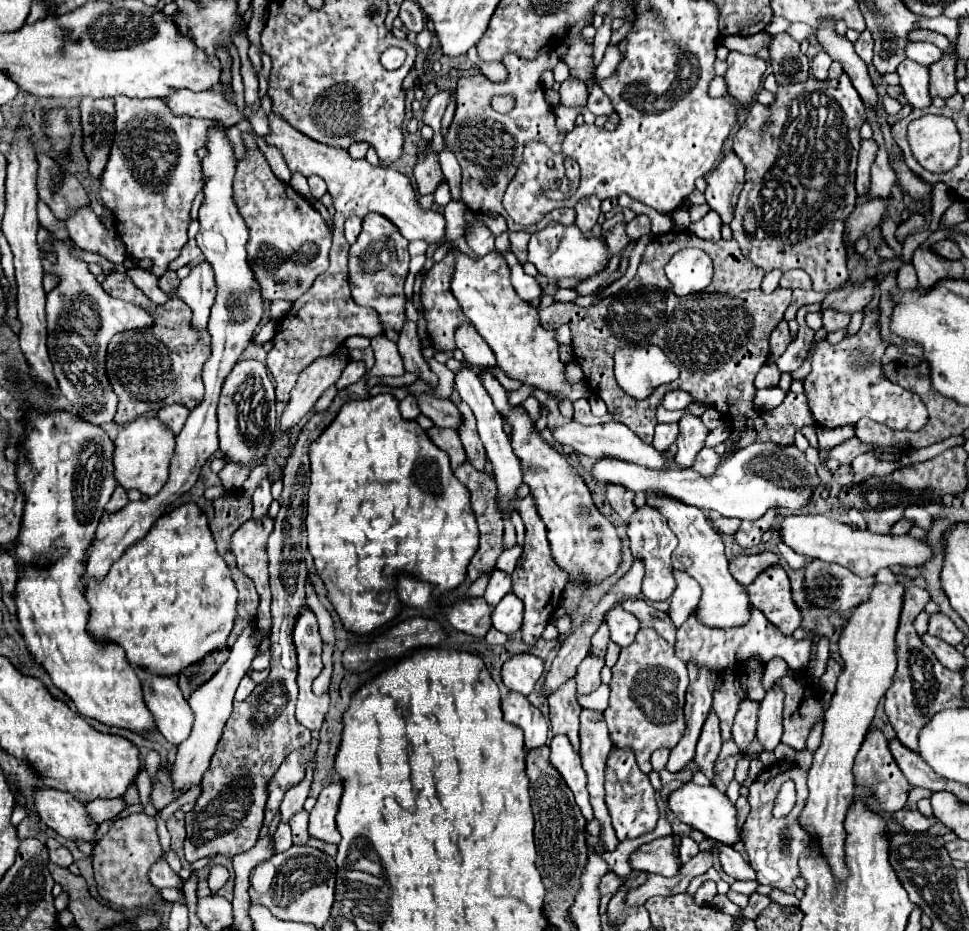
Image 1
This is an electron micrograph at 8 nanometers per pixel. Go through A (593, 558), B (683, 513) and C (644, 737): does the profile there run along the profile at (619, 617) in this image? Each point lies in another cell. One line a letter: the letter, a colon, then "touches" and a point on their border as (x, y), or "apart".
A: apart
B: apart
C: touches (632, 640)

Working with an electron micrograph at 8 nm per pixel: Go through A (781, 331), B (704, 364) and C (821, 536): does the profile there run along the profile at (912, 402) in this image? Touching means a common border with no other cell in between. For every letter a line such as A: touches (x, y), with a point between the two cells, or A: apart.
A: apart
B: touches (810, 408)
C: apart

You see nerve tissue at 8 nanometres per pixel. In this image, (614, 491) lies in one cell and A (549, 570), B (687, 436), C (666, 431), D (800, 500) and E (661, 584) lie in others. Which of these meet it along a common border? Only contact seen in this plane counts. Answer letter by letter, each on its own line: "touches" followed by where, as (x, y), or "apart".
A: apart
B: apart
C: apart
D: touches (622, 486)
E: touches (632, 516)

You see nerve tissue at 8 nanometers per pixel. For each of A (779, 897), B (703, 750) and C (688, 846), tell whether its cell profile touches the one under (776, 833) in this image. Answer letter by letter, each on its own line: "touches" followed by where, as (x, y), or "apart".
A: touches (784, 891)
B: apart
C: apart

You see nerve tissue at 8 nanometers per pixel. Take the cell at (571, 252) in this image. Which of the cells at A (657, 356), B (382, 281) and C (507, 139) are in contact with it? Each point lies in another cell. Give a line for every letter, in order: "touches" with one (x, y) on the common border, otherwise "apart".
A: apart
B: apart
C: touches (552, 223)

